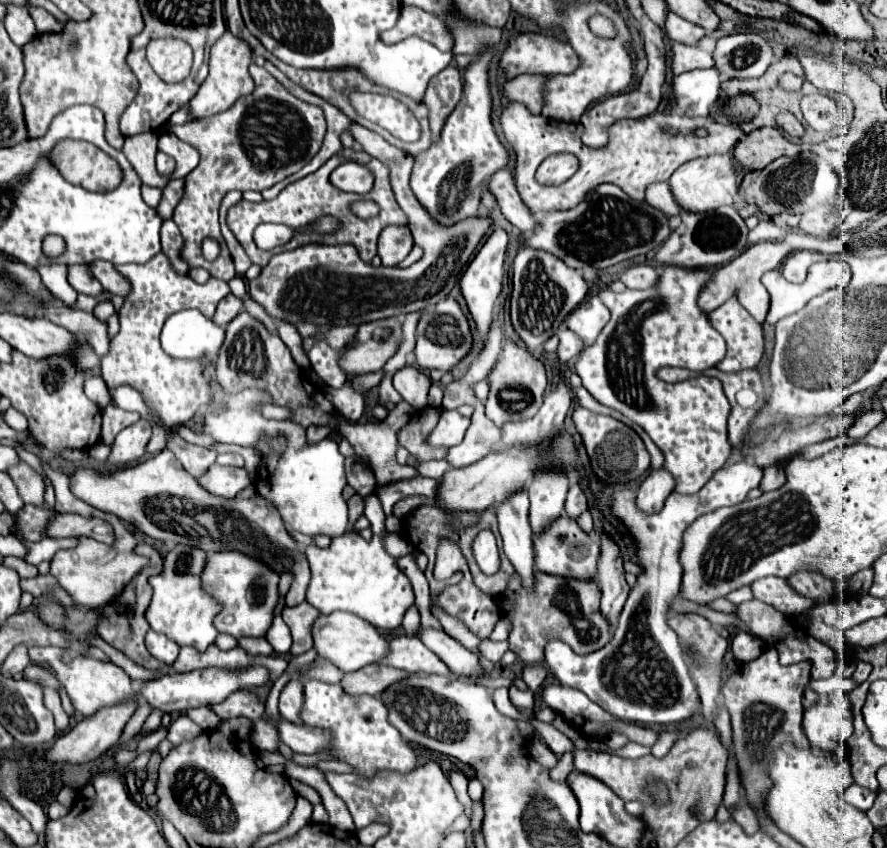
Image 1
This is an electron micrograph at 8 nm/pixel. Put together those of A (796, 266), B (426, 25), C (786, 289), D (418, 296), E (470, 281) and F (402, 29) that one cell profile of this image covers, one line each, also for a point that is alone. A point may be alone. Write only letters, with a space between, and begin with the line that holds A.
A
B F
C
D
E

